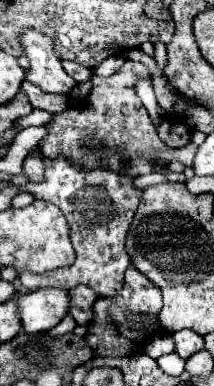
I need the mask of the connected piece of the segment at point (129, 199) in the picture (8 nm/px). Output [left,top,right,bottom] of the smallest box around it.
[19,149,141,297]

